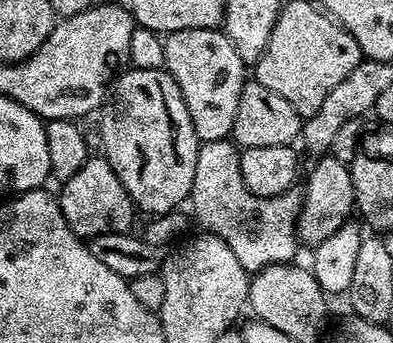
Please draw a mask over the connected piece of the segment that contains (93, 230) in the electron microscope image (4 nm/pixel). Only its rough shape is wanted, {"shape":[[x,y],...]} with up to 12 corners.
{"shape":[[104,156],[60,188],[71,231],[92,239],[134,228],[133,200]]}

